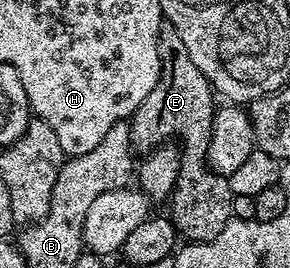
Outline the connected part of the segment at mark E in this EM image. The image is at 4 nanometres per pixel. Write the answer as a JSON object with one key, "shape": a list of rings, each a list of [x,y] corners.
{"shape":[[[165,20],[157,38],[157,52],[160,56],[160,80],[156,80],[156,88],[144,96],[144,104],[140,104],[134,117],[129,119],[130,141],[135,151],[149,152],[167,145],[174,137],[182,138],[182,167],[178,172],[178,184],[174,187],[168,214],[175,230],[183,239],[187,238],[187,243],[209,244],[213,238],[220,236],[220,232],[224,232],[224,224],[230,222],[234,198],[229,177],[214,173],[206,160],[214,123],[216,91],[204,72],[192,64],[180,34]]]}

